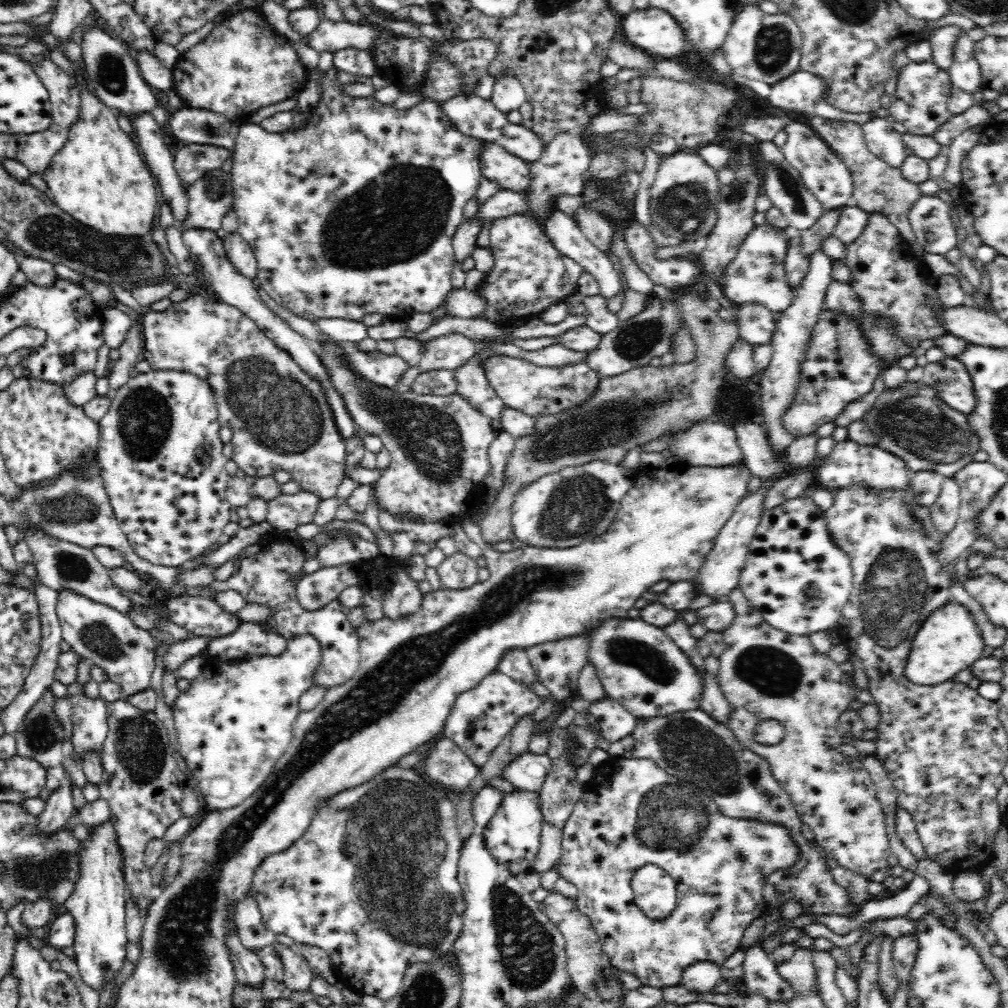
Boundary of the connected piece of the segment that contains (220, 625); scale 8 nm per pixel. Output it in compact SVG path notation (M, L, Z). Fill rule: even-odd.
M208 596L171 597L166 608L167 618L189 630L192 636L220 638L232 634L243 622L238 615L219 610L216 601Z

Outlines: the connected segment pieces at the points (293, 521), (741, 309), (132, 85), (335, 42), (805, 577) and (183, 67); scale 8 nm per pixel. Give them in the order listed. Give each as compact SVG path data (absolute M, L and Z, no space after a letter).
M304 489L295 494L284 494L267 502L265 521L275 530L295 530L300 524L313 522L320 498Z
M742 304L736 310L740 337L753 346L771 344L777 322L763 304Z
M89 25L82 31L83 41L81 42L83 62L86 70L82 72L82 80L107 107L117 114L121 112L132 120L140 113L150 113L158 104L156 92L143 79L137 60L132 54L128 45L111 34L102 31L98 26Z
M322 16L316 30L301 35L301 40L316 52L333 53L344 48L368 51L376 44L378 36L380 31L376 31L372 25L358 25L346 20L334 22Z
M808 495L790 498L763 512L752 539L737 588L746 594L754 608L760 610L764 620L791 635L806 636L836 628L842 621L842 609L849 602L854 581L850 557L832 541L825 511L820 510Z
M246 8L238 13L229 14L212 29L212 32L206 32L205 37L196 46L180 54L178 62L171 68L174 75L172 89L185 106L220 113L239 124L262 106L272 106L296 97L308 82L307 75L310 70L299 59L292 45L291 40L274 30L260 9Z

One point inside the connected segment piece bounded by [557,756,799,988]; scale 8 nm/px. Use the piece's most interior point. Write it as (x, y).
(633, 813)

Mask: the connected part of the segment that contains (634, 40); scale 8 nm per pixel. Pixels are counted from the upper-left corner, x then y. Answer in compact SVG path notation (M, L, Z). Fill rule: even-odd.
M635 9L621 16L620 33L629 44L651 56L676 56L684 48L684 31L673 16L660 9Z

